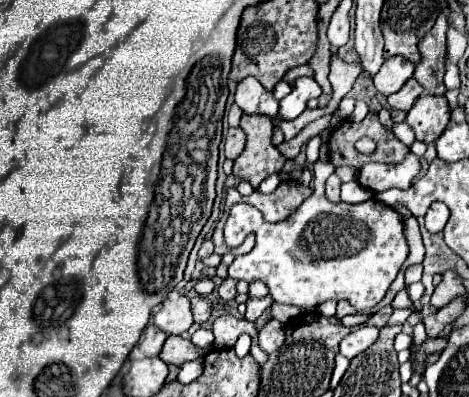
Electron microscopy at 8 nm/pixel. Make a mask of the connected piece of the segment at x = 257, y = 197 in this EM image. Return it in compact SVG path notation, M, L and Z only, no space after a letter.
M282 181L278 185L278 189L270 195L264 195L264 193L258 193L254 191L250 197L242 197L236 189L230 189L227 191L224 212L220 217L220 220L214 230L212 241L214 241L214 253L218 255L226 255L226 253L232 253L232 255L244 255L248 253L252 247L254 247L254 235L246 237L246 241L236 247L236 249L230 249L226 243L224 243L223 229L226 219L229 215L230 208L236 203L248 203L248 205L254 205L264 221L270 221L270 223L278 223L278 221L284 221L286 217L290 217L306 197L310 197L312 189L310 187L304 187L296 181Z

